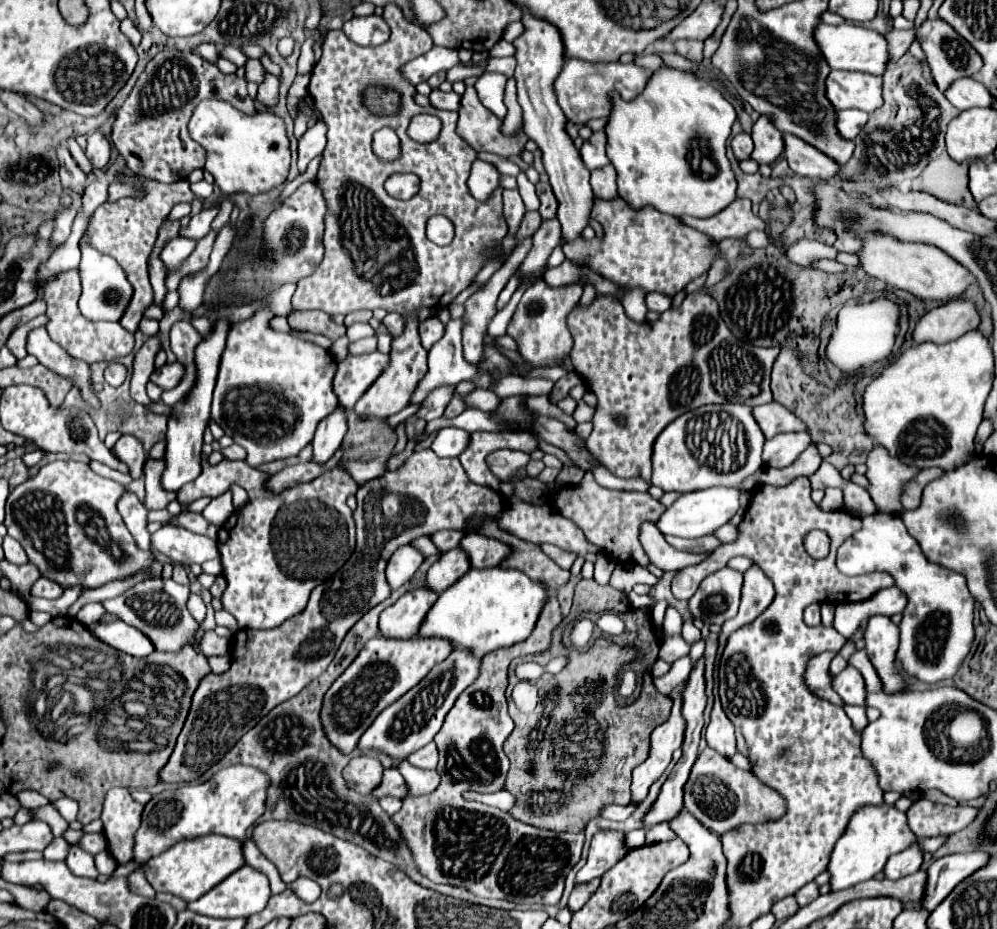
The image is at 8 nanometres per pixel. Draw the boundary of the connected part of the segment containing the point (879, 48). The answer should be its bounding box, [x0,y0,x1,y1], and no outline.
[813,23,887,75]

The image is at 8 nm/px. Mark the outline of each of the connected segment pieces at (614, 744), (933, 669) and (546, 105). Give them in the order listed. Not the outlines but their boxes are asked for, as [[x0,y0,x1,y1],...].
[[505,579,673,831],[837,515,975,683],[513,13,593,241]]

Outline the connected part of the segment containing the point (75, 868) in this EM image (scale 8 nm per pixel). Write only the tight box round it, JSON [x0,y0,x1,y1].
[65,845,99,879]

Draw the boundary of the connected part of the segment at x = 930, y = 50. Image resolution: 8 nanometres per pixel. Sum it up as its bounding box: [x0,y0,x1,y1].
[893,15,981,91]

